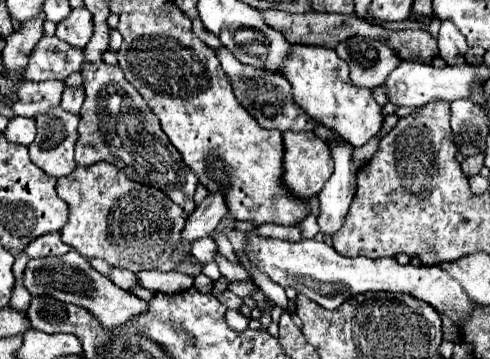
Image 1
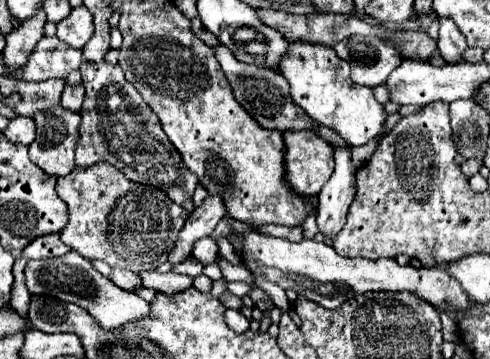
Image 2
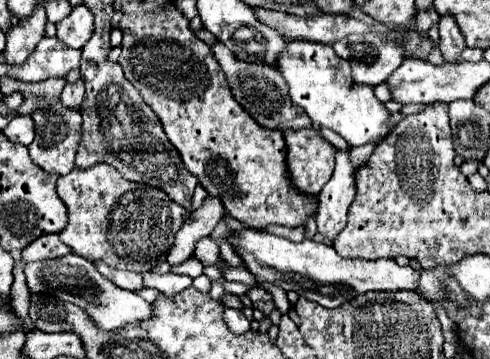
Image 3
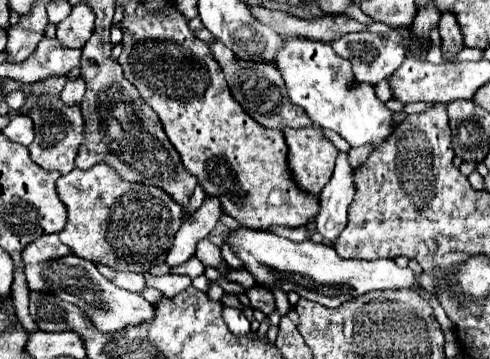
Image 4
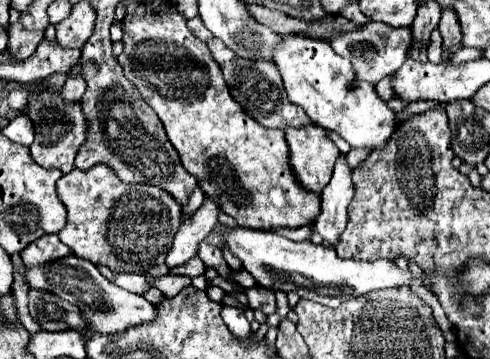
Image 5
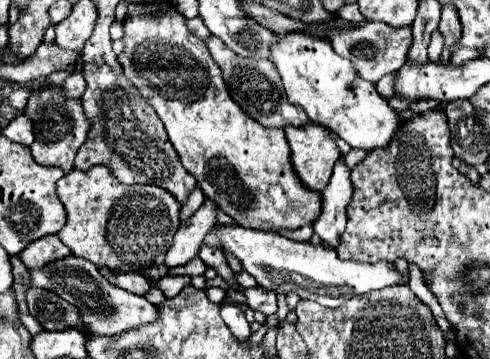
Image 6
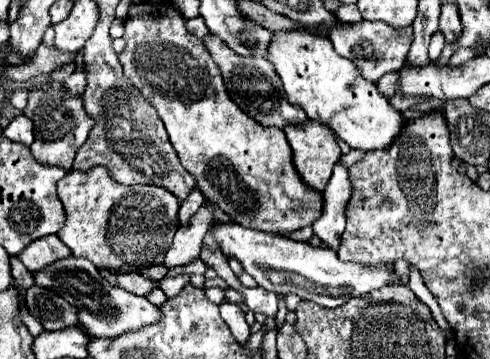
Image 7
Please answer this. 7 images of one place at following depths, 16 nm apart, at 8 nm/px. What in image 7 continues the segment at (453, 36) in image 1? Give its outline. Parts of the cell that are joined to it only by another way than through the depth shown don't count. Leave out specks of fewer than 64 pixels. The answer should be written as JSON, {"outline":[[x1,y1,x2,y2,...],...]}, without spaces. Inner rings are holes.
{"outline":[[442,4,442,14,440,14,440,30,446,36,446,42,456,40,456,36,460,36,460,14,456,4]]}

